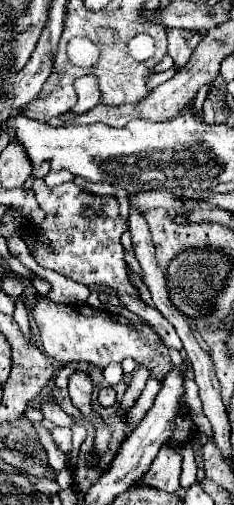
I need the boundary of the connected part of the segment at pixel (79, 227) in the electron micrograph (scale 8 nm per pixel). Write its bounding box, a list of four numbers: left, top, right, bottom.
[24,179,182,351]

